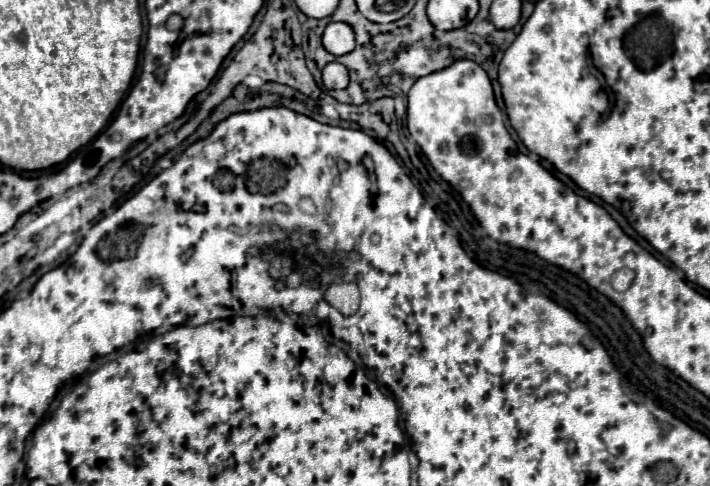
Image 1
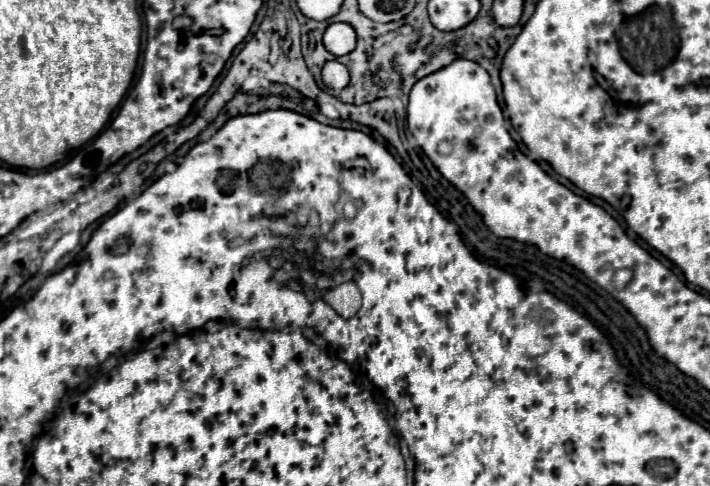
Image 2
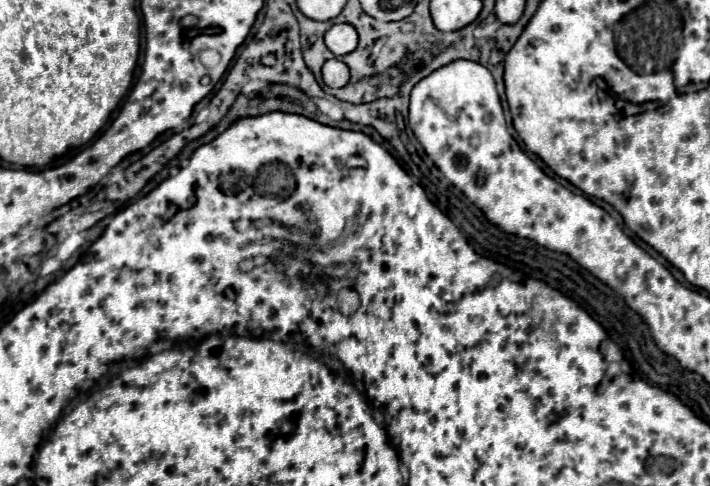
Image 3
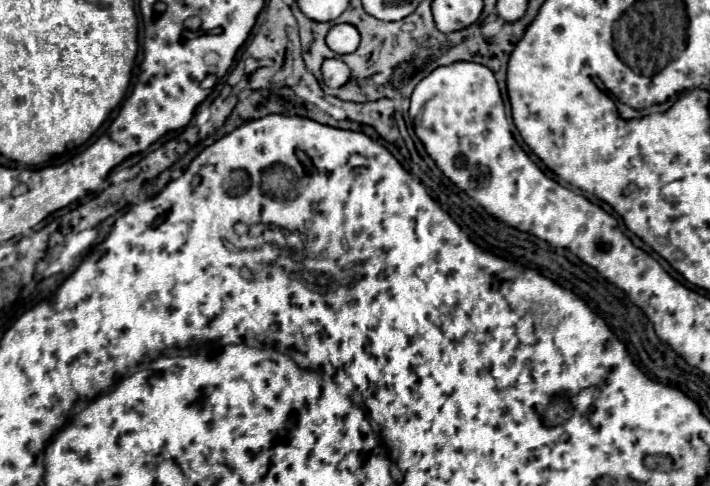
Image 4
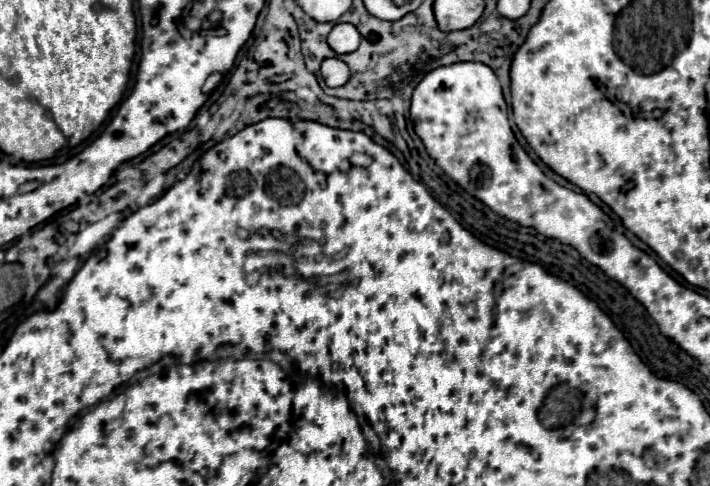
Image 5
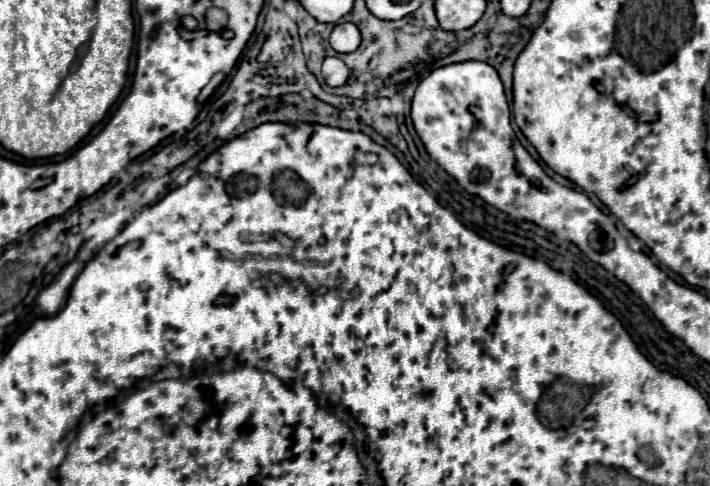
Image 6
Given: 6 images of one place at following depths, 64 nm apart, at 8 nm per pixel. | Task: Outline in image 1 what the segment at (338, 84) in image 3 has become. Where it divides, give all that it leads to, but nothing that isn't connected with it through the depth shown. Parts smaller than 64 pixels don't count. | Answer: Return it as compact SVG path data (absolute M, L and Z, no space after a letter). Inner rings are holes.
M330 62L322 70L322 82L326 90L340 90L348 86L348 70L338 62Z

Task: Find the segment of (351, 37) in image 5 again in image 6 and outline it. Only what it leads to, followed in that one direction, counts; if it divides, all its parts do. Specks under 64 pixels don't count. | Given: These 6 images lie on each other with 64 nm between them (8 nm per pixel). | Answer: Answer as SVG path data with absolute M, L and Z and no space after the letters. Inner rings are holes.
M350 22L348 24L336 24L328 40L336 52L354 52L360 46L360 32Z

